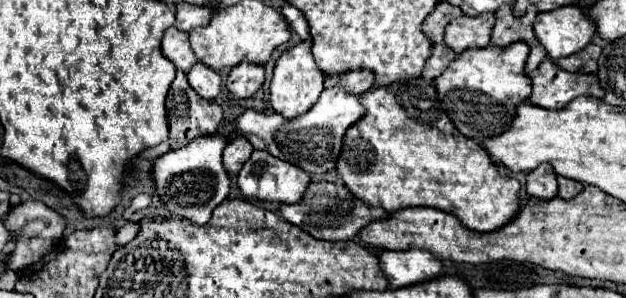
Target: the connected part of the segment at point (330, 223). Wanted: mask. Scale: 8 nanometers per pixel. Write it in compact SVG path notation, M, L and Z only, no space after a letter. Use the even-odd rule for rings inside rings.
M326 181L310 183L302 201L294 205L280 205L280 211L288 223L300 227L302 231L310 233L316 239L326 239L326 241L354 241L358 239L362 227L388 217L384 209L368 207L360 203L360 199L356 199L346 187L340 187L336 183L326 183Z

